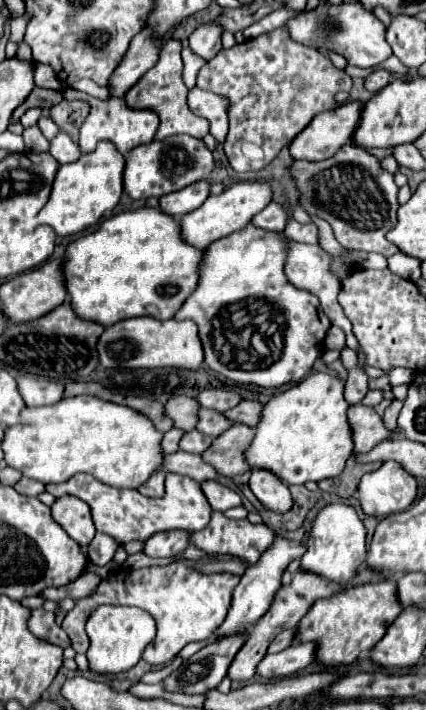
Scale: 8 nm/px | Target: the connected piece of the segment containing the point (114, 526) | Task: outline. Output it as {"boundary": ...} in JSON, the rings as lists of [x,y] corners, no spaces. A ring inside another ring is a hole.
{"boundary":[[[165,472],[165,496],[163,498],[147,498],[141,496],[137,490],[119,490],[111,488],[99,480],[95,480],[91,474],[79,474],[63,484],[47,484],[47,492],[51,492],[55,498],[63,494],[77,496],[93,508],[93,522],[97,532],[113,536],[119,544],[127,544],[131,540],[147,540],[147,536],[153,536],[155,532],[165,530],[201,530],[207,526],[211,516],[211,506],[207,504],[207,498],[201,492],[199,482],[179,476],[173,472]]]}

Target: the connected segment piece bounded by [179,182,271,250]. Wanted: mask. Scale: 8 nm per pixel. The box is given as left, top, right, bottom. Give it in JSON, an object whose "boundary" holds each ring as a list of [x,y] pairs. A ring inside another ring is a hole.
{"boundary":[[[237,182],[229,188],[225,188],[219,196],[209,196],[203,206],[199,206],[197,210],[185,214],[179,220],[179,228],[181,228],[181,236],[185,244],[191,244],[193,248],[207,248],[211,242],[233,234],[241,228],[245,228],[249,224],[249,220],[261,212],[267,204],[271,202],[271,188],[269,184],[261,184],[261,182]]]}

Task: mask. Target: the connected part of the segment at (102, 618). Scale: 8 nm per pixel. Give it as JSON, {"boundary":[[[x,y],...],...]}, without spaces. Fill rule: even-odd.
{"boundary":[[[103,604],[87,616],[85,624],[87,636],[91,640],[91,646],[87,650],[89,666],[93,672],[125,672],[133,668],[141,656],[143,648],[151,644],[155,638],[155,620],[143,612],[141,608],[129,608],[129,606],[113,606],[113,604]]]}

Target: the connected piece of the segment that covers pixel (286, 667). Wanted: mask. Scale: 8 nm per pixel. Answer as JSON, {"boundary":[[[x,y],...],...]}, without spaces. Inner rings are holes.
{"boundary":[[[291,644],[291,648],[285,648],[283,652],[267,654],[257,666],[257,676],[263,680],[293,676],[313,662],[313,654],[315,644]]]}

